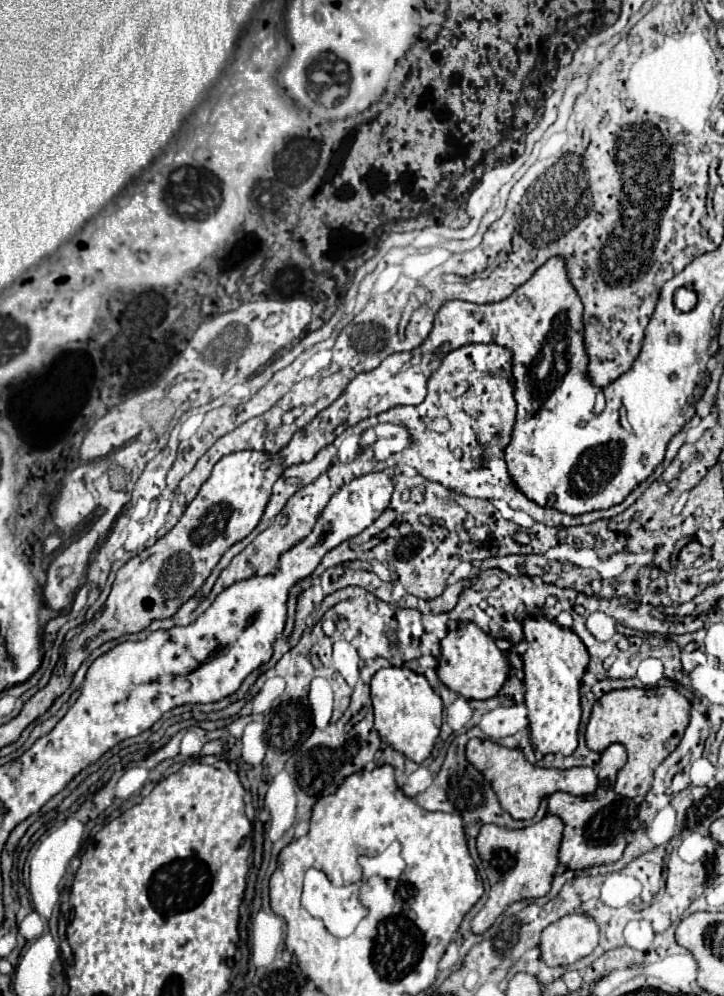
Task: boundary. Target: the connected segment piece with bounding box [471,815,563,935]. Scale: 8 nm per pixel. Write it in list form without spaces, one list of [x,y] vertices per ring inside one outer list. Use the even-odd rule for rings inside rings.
[[[545,815],[539,823],[525,829],[507,829],[483,825],[477,835],[477,853],[487,871],[491,891],[485,907],[473,917],[471,931],[485,933],[507,905],[519,899],[537,899],[549,893],[557,867],[557,853],[563,837],[563,821],[555,815]]]

